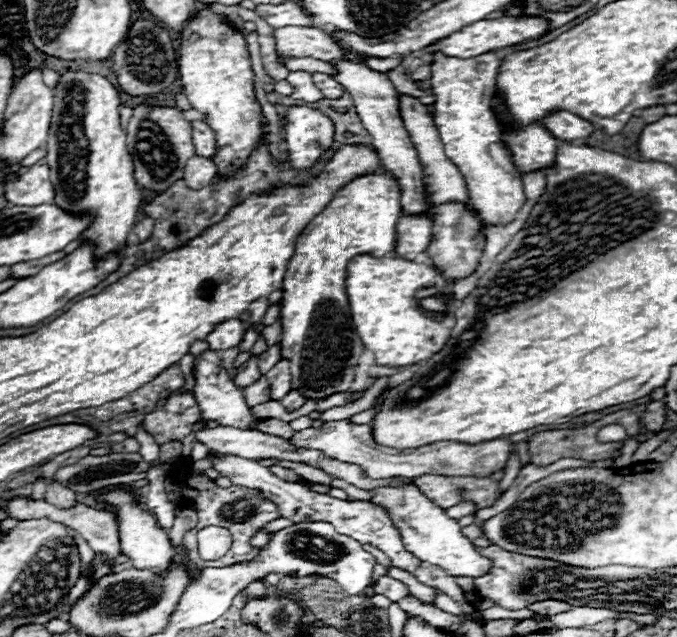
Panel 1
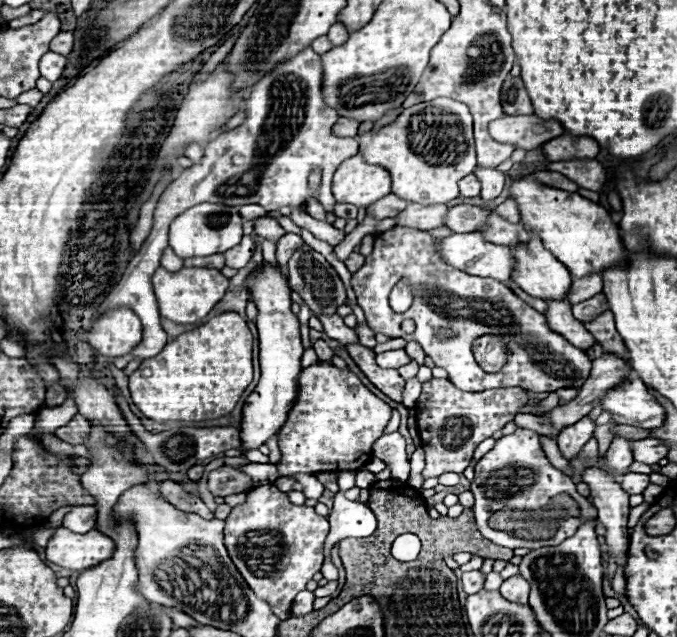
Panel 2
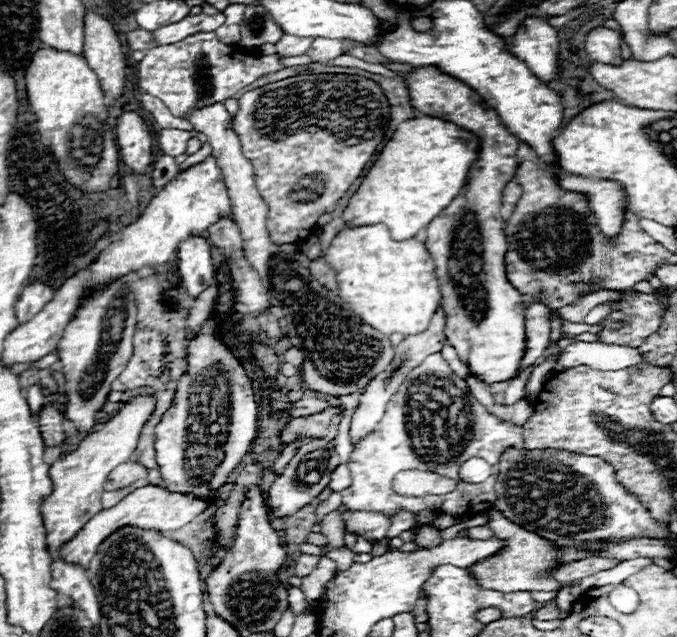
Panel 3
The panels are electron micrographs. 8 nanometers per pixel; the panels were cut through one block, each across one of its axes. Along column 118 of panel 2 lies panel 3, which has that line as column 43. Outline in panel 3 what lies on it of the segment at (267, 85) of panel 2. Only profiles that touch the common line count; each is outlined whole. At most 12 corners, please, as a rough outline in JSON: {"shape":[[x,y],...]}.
{"shape":[[30,282],[16,304],[16,318],[34,318],[54,296],[46,282]]}

